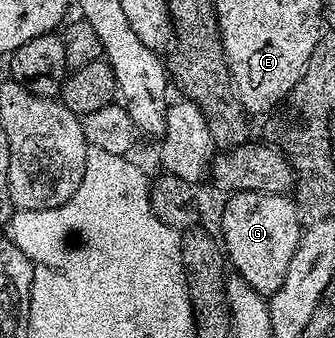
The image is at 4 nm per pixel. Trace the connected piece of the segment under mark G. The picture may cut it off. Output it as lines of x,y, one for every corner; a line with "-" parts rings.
241,190
230,195
231,198
223,206
223,215
219,218
219,226
223,229
221,233
221,246
225,251
226,257
236,266
238,277
245,279
249,285
254,288
259,294
264,296
270,296
277,292
277,288
281,288
281,284
285,284
285,272
289,268
289,260
293,260
293,252
297,252
299,247
299,238
302,236
305,229
304,223
301,221
301,215
299,213
299,207
295,205
294,201
287,194
266,194
260,190

